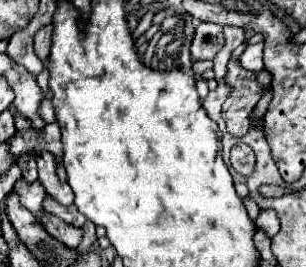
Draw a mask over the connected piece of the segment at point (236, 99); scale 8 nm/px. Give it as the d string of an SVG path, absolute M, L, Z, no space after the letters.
M230 62L228 74L224 82L232 88L232 94L226 98L222 106L222 116L226 120L226 128L232 136L244 136L250 128L250 112L264 94L264 90L272 88L272 78L268 70L264 70L264 86L258 82L256 72L248 72L242 66Z

